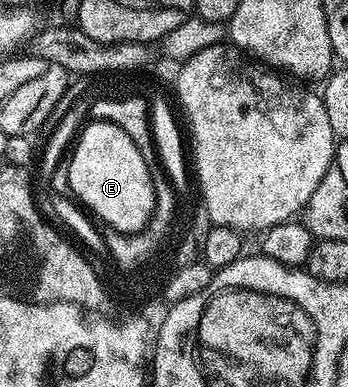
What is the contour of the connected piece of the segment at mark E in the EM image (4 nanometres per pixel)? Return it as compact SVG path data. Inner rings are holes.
M88 122L82 128L81 137L74 140L70 157L71 164L67 167L67 183L71 187L75 187L74 198L79 200L100 224L114 227L126 235L132 235L146 226L155 207L153 181L149 177L149 169L137 149L137 145L133 145L133 141L129 141L128 135L122 129L117 129L117 125L112 123Z

